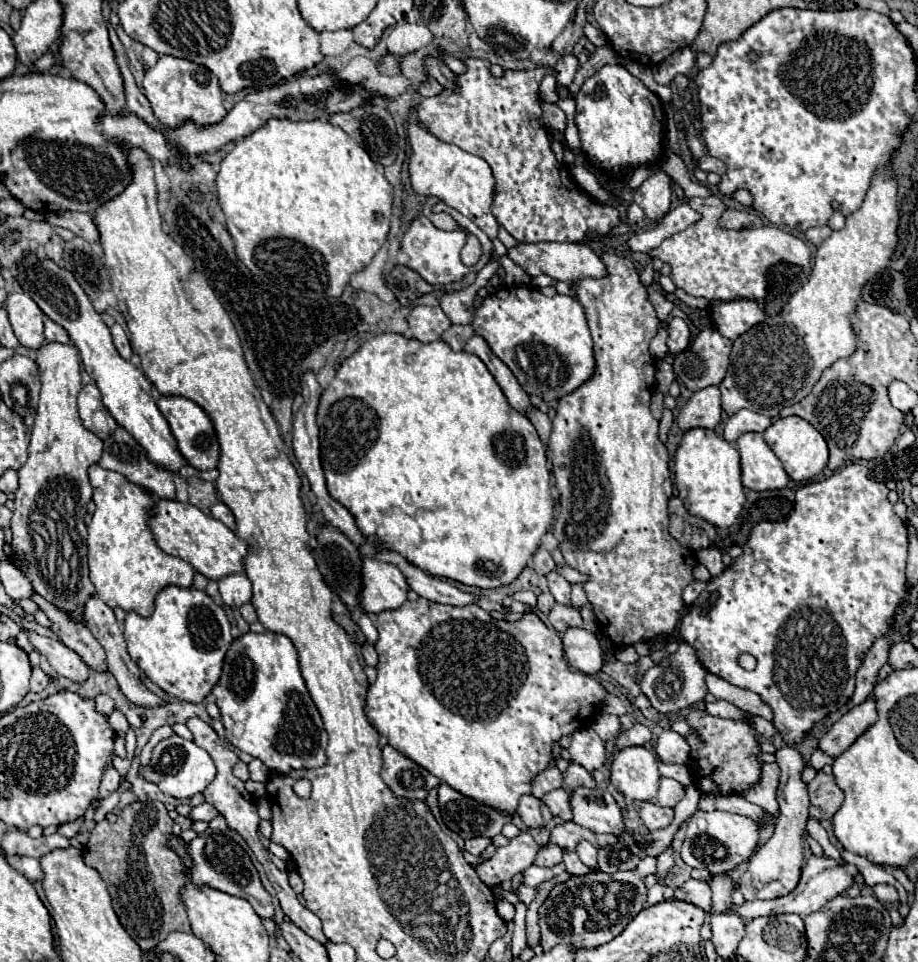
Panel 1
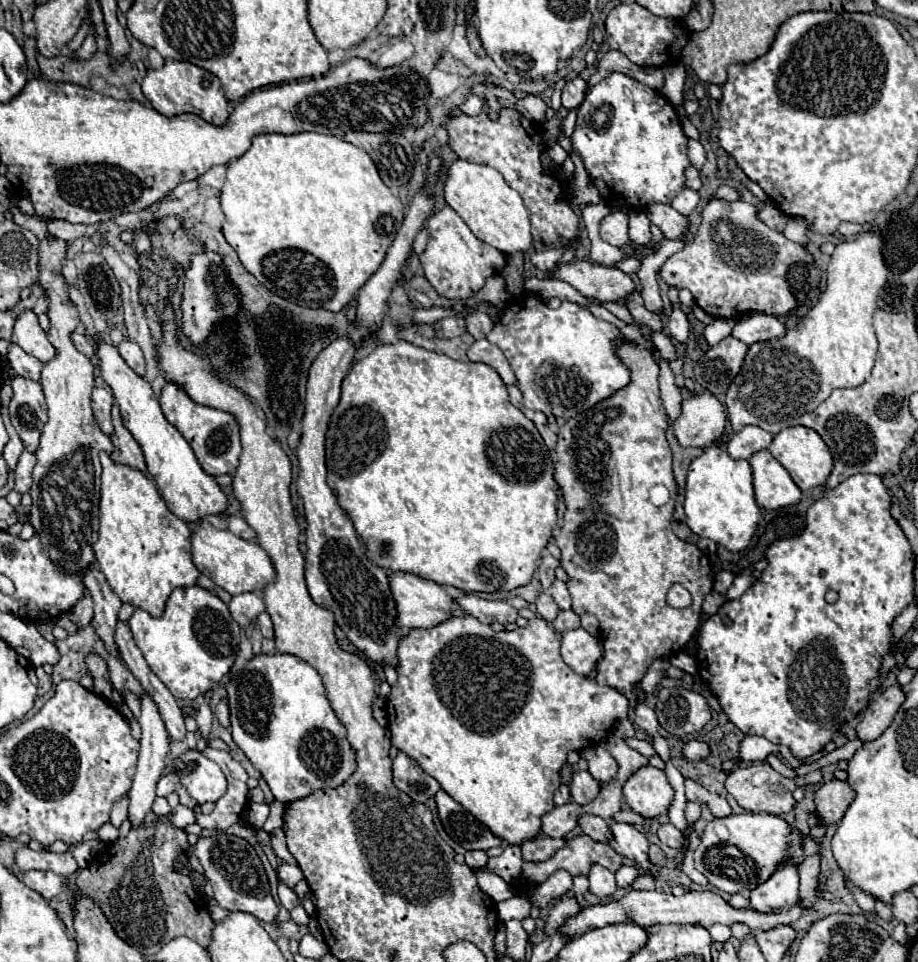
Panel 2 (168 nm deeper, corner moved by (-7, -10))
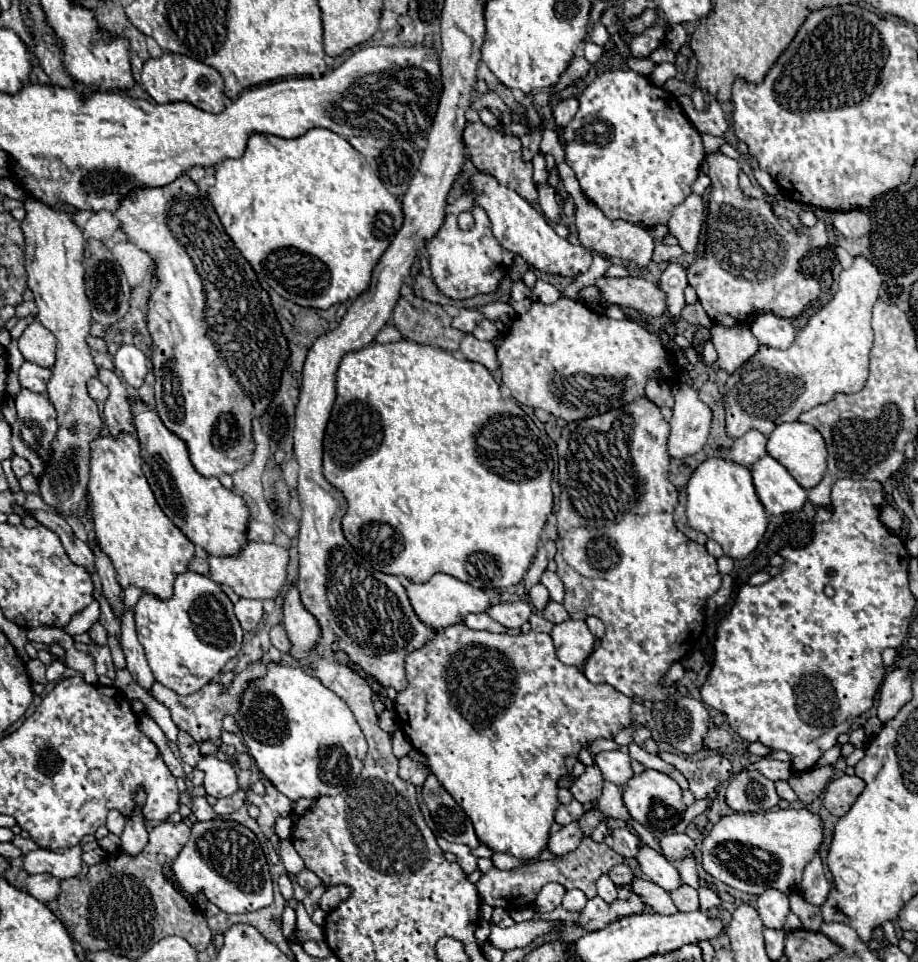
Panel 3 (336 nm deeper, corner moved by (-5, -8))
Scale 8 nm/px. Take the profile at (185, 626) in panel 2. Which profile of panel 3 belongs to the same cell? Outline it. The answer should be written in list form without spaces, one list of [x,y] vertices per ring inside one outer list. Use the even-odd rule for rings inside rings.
[[[184,571],[176,577],[174,595],[166,601],[158,599],[156,595],[144,593],[134,605],[134,617],[136,617],[136,633],[146,651],[146,659],[154,673],[154,679],[166,685],[168,689],[176,691],[178,695],[190,695],[202,689],[224,669],[224,665],[234,655],[238,655],[242,647],[242,627],[234,615],[232,601],[226,597],[220,585],[214,583],[208,575],[200,575],[194,571]]]

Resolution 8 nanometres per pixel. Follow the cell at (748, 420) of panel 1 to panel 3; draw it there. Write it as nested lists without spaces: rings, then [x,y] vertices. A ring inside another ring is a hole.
[[[752,429],[746,435],[734,439],[734,445],[732,445],[728,457],[730,457],[730,461],[752,469],[754,463],[766,455],[766,441],[768,439],[760,431]]]

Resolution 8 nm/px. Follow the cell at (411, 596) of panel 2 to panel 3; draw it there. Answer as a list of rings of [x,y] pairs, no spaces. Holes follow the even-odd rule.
[[[436,573],[430,581],[426,581],[424,585],[422,583],[408,583],[406,585],[406,591],[408,591],[408,597],[410,597],[410,603],[416,611],[416,615],[430,627],[434,629],[444,629],[444,627],[450,627],[450,625],[456,625],[460,621],[466,619],[468,613],[484,613],[492,603],[500,603],[502,599],[500,597],[488,597],[488,593],[484,593],[482,589],[476,589],[476,587],[470,587],[468,583],[460,581],[460,579],[454,579],[446,573]]]

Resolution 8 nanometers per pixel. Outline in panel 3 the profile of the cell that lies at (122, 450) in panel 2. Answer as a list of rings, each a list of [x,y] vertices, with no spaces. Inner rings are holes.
[[[98,369],[96,377],[110,389],[110,395],[104,403],[104,413],[102,413],[110,435],[116,437],[120,431],[126,431],[126,433],[134,435],[136,429],[130,423],[132,411],[130,411],[130,397],[128,397],[126,385],[110,369]]]

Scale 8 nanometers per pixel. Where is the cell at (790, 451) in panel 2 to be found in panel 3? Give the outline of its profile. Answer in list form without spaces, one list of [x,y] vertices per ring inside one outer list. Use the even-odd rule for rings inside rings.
[[[800,421],[784,423],[772,431],[772,435],[768,437],[768,455],[774,457],[778,463],[782,463],[788,469],[788,473],[804,489],[816,487],[826,473],[826,455],[828,455],[826,443],[824,443],[824,439],[816,427],[800,423]]]

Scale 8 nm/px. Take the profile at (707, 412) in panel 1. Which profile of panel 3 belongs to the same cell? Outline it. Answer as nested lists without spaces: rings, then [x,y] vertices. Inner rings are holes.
[[[678,383],[672,387],[674,395],[674,415],[670,419],[668,453],[670,457],[690,457],[698,453],[710,433],[712,411],[698,399],[698,393],[686,385]]]

